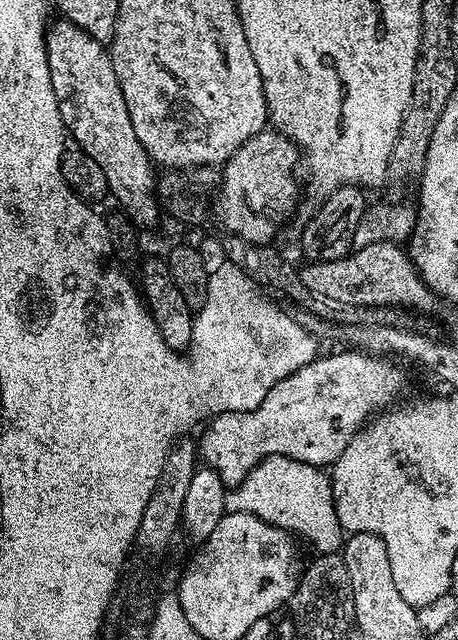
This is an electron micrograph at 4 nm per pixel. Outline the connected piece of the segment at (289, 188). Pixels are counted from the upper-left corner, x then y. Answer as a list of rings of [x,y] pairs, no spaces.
[[[263,130],[248,138],[232,158],[221,165],[222,183],[212,204],[212,216],[226,234],[238,235],[248,244],[269,245],[277,234],[278,227],[289,218],[298,204],[298,180],[294,171],[300,168],[300,149],[293,140],[277,130]]]

